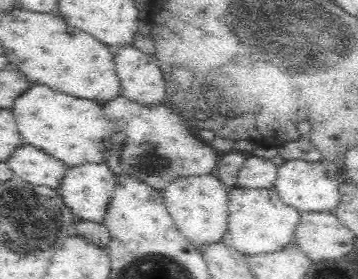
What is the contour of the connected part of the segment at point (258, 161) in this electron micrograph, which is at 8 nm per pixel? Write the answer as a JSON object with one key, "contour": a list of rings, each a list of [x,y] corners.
{"contour":[[[248,155],[239,169],[236,187],[273,188],[277,175],[277,166],[270,159]]]}

